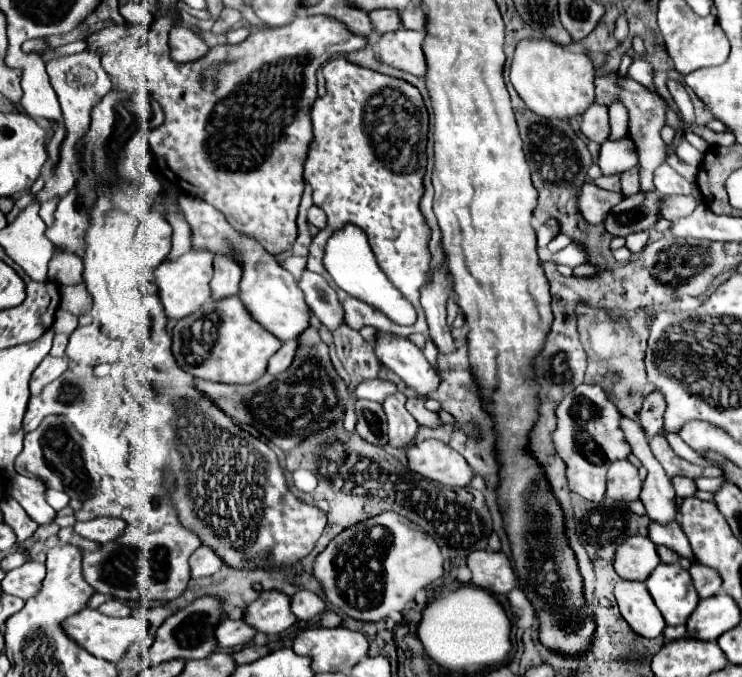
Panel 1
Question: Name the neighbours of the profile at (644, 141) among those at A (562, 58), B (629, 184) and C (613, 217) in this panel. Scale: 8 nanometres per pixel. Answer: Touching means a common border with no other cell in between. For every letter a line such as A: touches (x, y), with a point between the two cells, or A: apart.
A: touches (594, 89)
B: touches (638, 178)
C: touches (646, 192)

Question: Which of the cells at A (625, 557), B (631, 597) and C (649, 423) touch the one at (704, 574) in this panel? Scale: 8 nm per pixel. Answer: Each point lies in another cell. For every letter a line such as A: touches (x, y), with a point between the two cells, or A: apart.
A: apart
B: apart
C: apart

